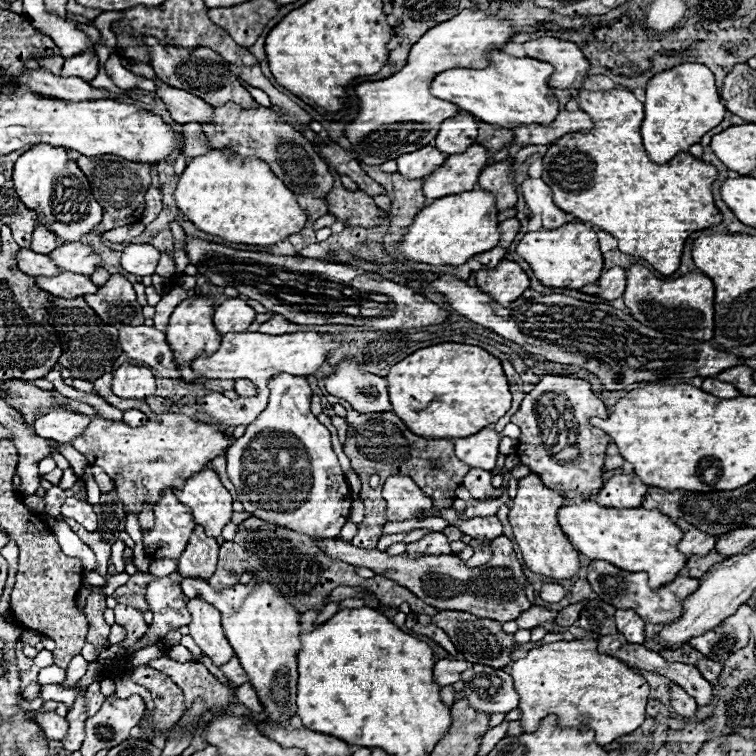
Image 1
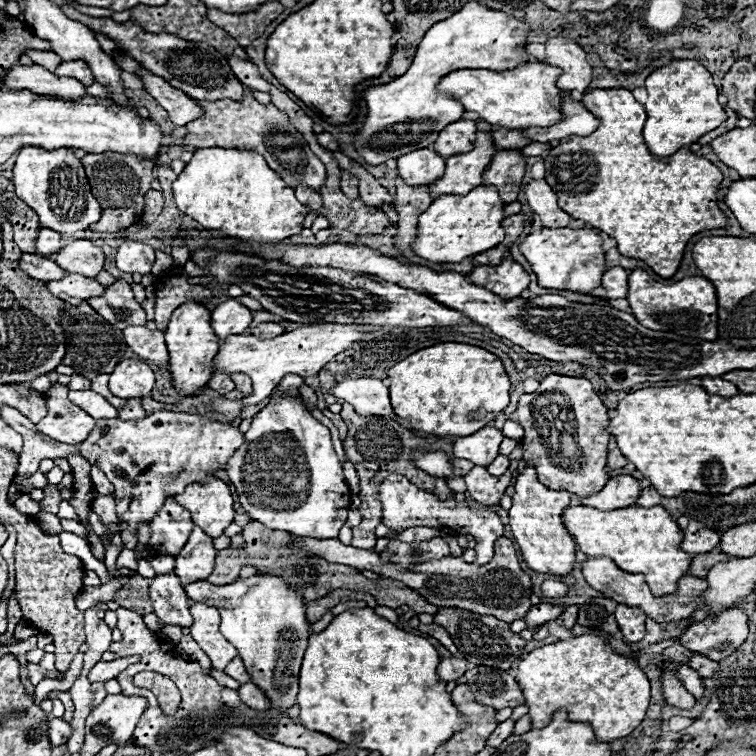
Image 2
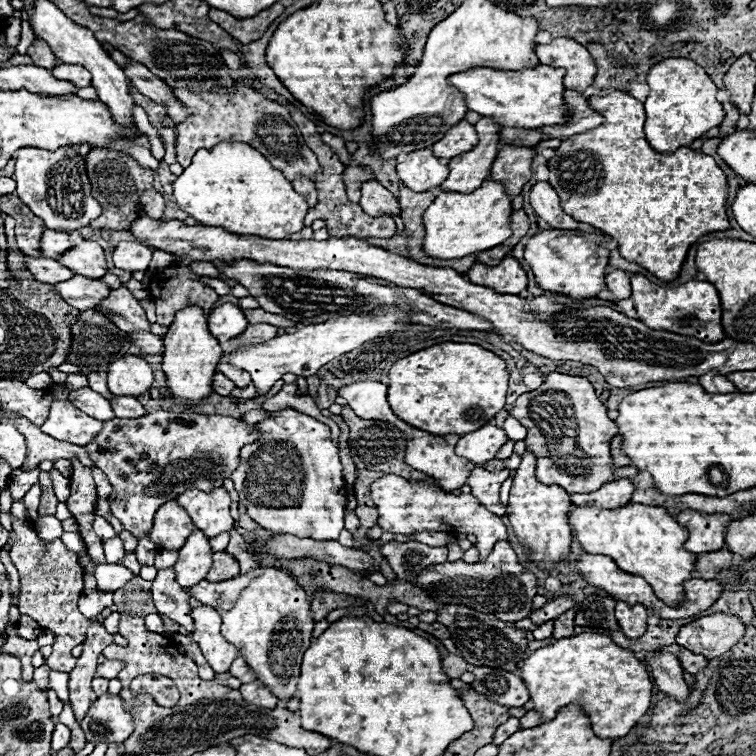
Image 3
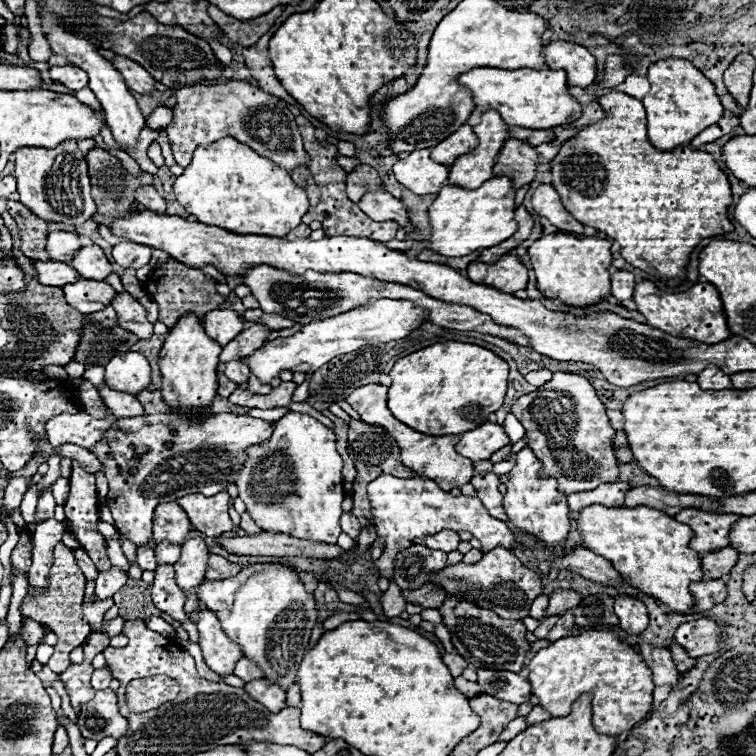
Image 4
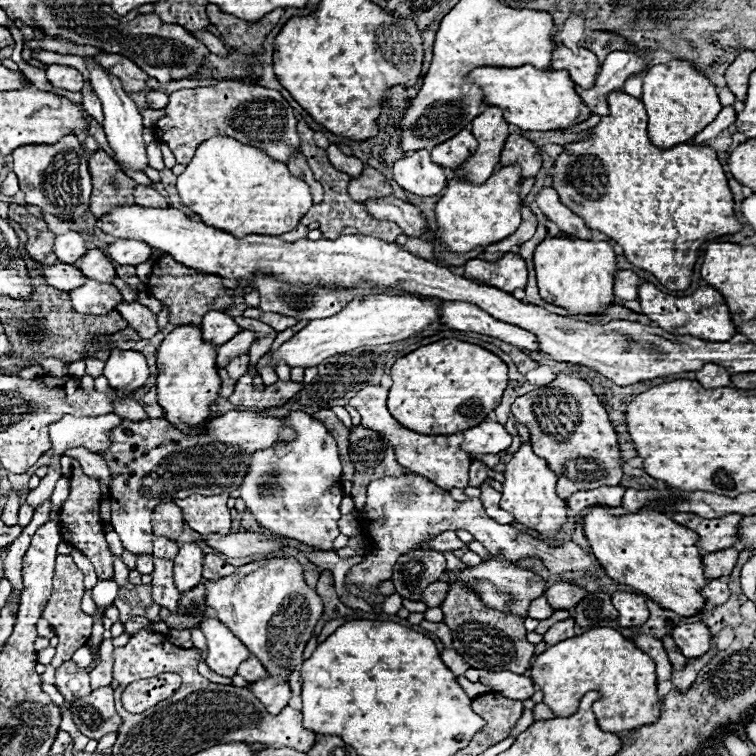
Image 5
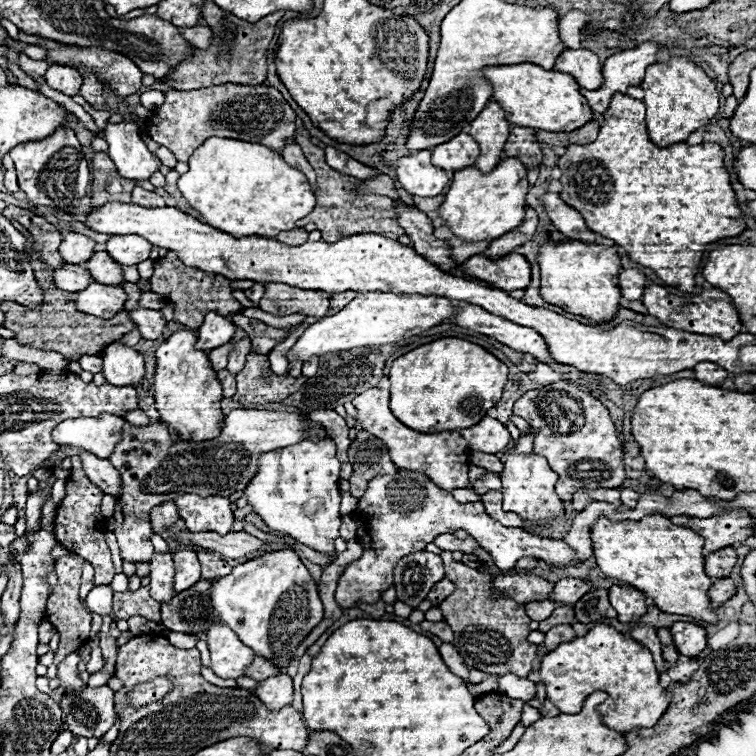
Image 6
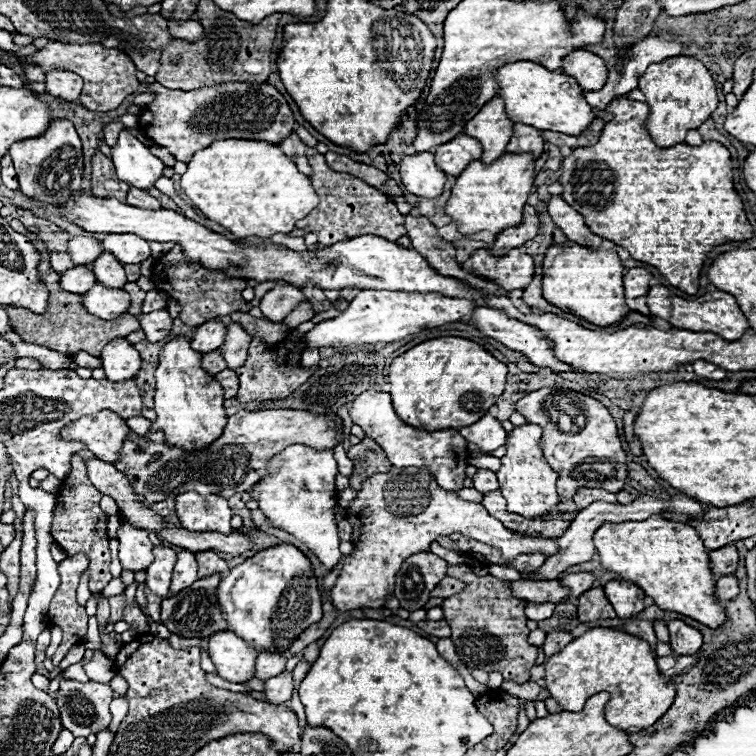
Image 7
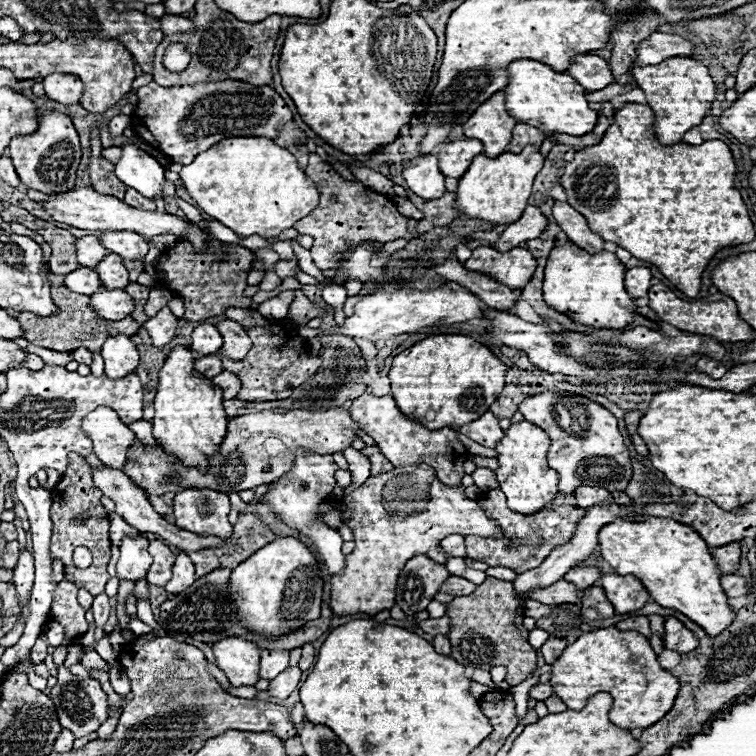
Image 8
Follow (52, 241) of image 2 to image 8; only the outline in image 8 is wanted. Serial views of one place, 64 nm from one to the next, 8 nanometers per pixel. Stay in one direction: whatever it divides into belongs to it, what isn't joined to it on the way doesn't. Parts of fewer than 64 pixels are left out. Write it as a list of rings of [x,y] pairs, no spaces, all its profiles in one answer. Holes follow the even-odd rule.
[[[84,236],[76,240],[76,260],[80,266],[94,268],[108,254],[96,236]]]

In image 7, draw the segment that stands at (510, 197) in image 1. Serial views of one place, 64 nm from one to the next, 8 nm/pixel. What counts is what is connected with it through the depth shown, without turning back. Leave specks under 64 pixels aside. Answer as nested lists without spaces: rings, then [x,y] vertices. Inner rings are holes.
[[[516,124],[514,134],[506,146],[506,152],[512,152],[512,154],[530,152],[530,154],[534,154],[534,158],[540,158],[540,154],[544,152],[542,146],[544,146],[544,140],[542,140],[540,130],[534,130],[532,126]]]

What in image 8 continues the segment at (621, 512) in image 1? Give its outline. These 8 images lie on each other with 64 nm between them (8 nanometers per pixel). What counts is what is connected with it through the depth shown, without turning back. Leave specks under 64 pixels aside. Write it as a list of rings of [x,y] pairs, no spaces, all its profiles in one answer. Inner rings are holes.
[[[648,518],[644,522],[616,520],[598,532],[602,558],[616,570],[616,574],[636,576],[654,602],[662,608],[672,608],[694,620],[710,636],[718,636],[734,620],[728,598],[720,586],[718,566],[706,542],[694,528],[662,518]]]

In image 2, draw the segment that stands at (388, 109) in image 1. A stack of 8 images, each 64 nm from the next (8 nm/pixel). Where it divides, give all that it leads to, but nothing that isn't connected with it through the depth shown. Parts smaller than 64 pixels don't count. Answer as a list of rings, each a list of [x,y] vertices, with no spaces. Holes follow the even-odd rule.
[[[468,2],[460,12],[444,22],[438,22],[424,34],[410,68],[402,76],[388,84],[370,86],[364,90],[368,114],[362,128],[352,134],[352,146],[368,164],[378,166],[390,158],[408,154],[410,150],[420,150],[434,144],[444,126],[460,120],[464,112],[462,104],[436,90],[440,78],[460,68],[506,70],[520,62],[532,60],[526,52],[516,52],[516,46],[526,44],[524,38],[528,32],[530,28],[526,22],[510,18],[504,12],[490,10],[478,2]]]

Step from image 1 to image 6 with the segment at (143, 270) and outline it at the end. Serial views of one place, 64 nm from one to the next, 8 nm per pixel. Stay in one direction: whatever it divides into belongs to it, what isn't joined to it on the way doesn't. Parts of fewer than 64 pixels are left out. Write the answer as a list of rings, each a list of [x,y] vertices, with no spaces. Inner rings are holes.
[[[122,236],[110,238],[106,242],[106,252],[114,258],[114,262],[122,266],[134,266],[150,258],[150,242],[138,236]]]

